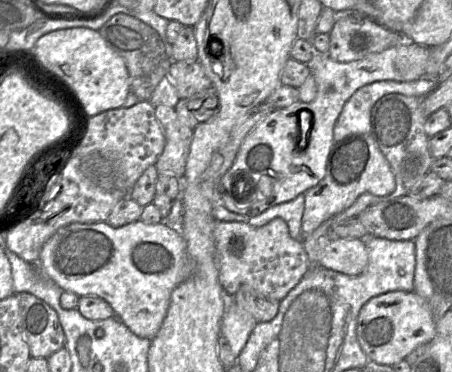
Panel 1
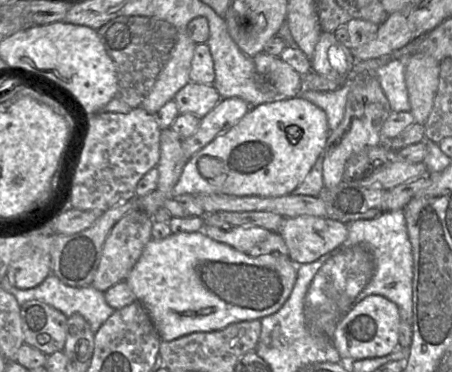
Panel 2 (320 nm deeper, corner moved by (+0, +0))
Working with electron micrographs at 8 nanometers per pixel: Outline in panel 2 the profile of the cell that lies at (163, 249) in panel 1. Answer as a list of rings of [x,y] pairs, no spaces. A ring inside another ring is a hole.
[[[172,233],[165,239],[151,239],[126,282],[147,311],[161,341],[172,341],[195,332],[212,332],[229,325],[260,320],[276,313],[289,298],[297,278],[297,265],[285,256],[250,257],[204,233]]]

